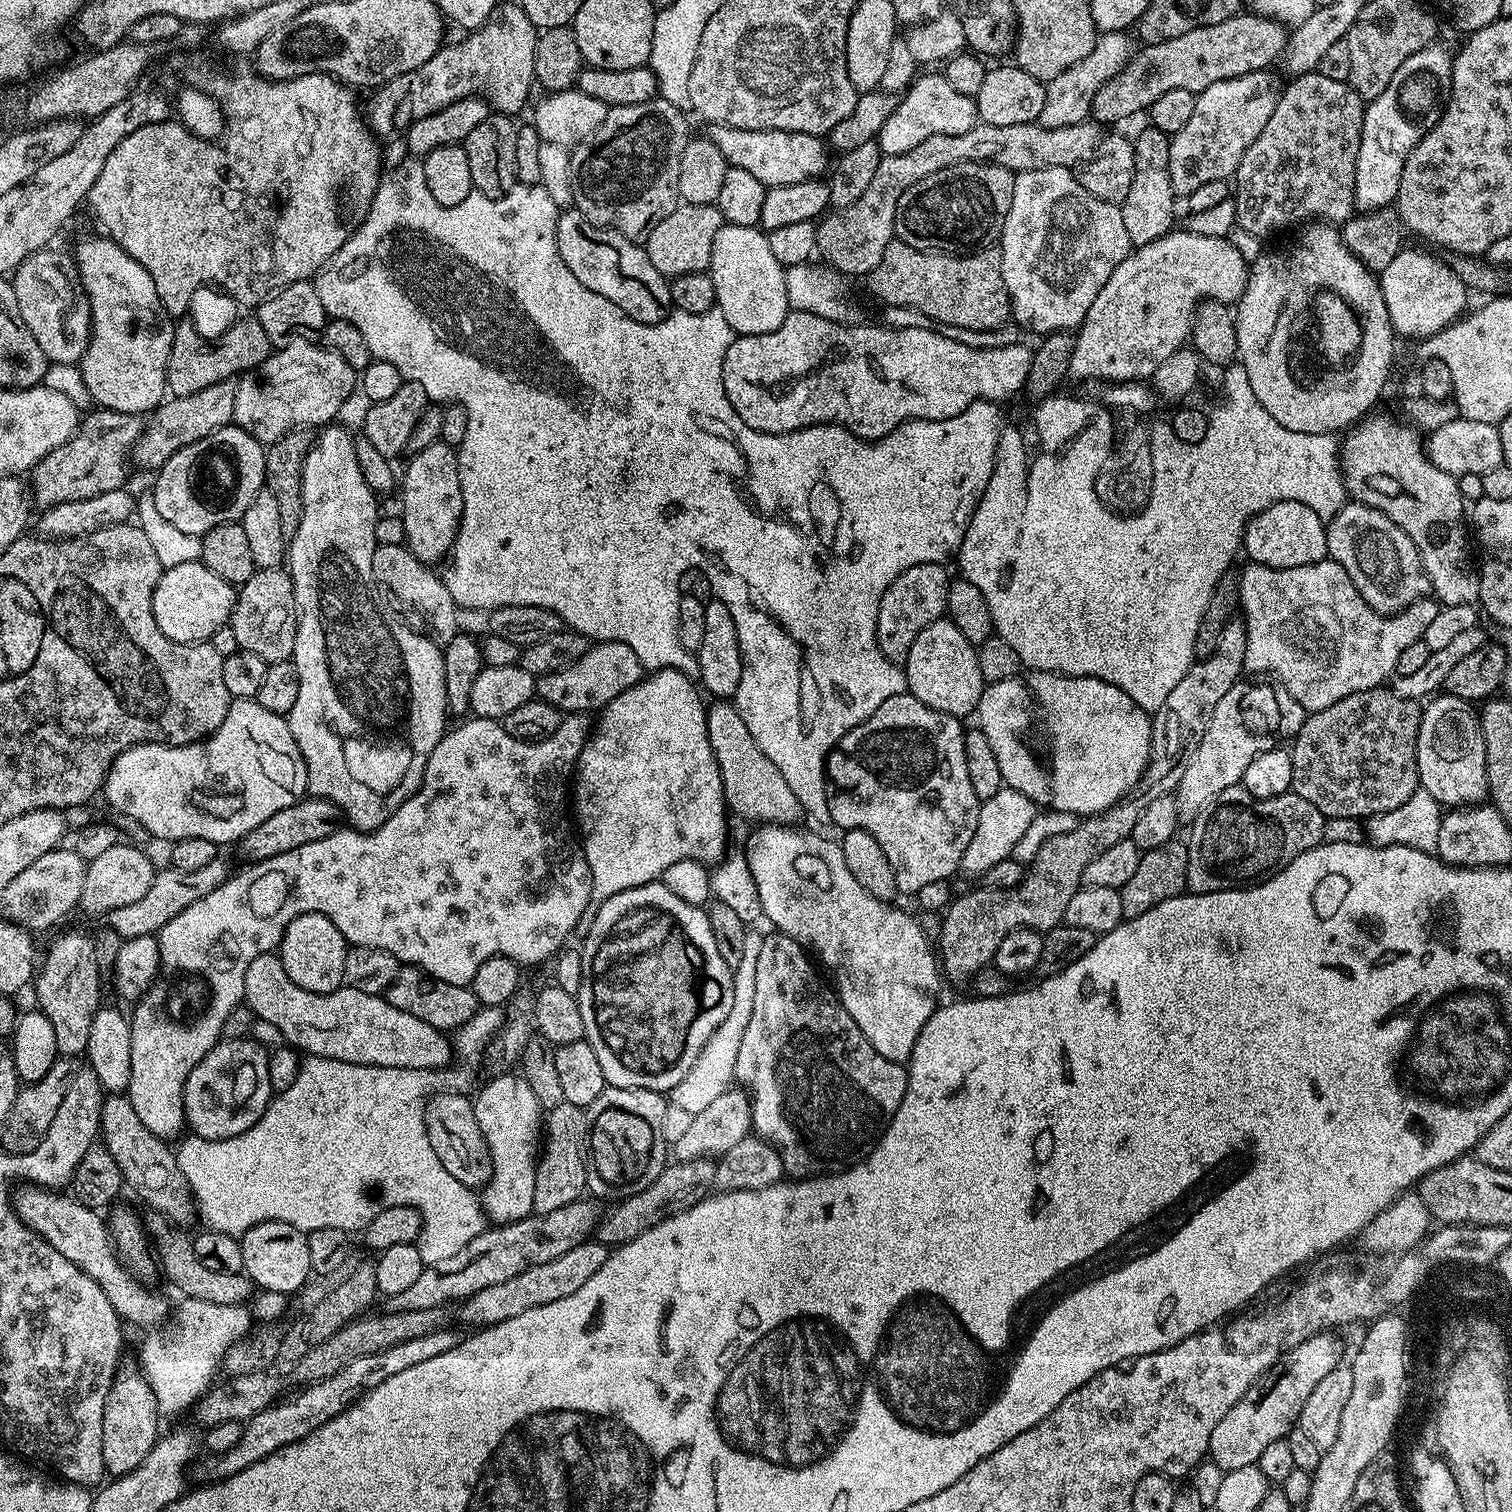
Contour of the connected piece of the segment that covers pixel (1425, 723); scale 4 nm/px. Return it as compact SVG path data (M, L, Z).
M1447 694L1437 695L1427 704L1420 714L1416 743L1420 787L1434 794L1437 802L1449 809L1481 803L1488 795L1488 783L1486 742L1482 738L1477 709L1469 701Z

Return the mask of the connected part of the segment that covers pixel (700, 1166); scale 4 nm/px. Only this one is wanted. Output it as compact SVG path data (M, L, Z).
M712 1158L669 1163L649 1188L633 1196L623 1197L619 1202L613 1203L616 1205L609 1212L607 1209L601 1215L600 1223L596 1225L595 1239L602 1244L619 1246L638 1238L638 1234L650 1230L655 1224L671 1216L673 1212L682 1211L686 1207L685 1201L713 1187L716 1163L717 1161Z

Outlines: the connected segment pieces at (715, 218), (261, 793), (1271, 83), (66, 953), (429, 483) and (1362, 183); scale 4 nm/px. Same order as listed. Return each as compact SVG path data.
M679 204L674 214L666 214L654 230L645 236L642 247L654 265L654 270L666 278L707 272L710 266L710 250L714 248L714 234L726 223L724 215L715 204Z
M254 699L233 700L226 718L222 718L222 726L207 740L182 746L139 744L120 752L110 766L102 796L108 799L112 810L138 818L157 841L204 838L224 846L231 840L239 842L254 826L262 826L266 818L278 814L278 810L286 810L286 806L305 799L307 792L306 762L298 750L298 742L294 742L294 734L290 734L287 719L266 710Z
M1265 70L1226 78L1199 92L1190 122L1170 136L1170 182L1177 197L1188 197L1206 182L1235 177L1242 154L1246 154L1250 142L1262 134L1266 122L1270 122L1270 114L1274 114L1282 84L1272 74Z
M64 932L48 948L48 953L43 953L42 963L34 976L34 989L40 1011L53 1023L55 1041L60 1056L80 1058L88 1051L90 1042L90 1026L94 1023L94 1014L102 1006L100 1000L100 970L94 956L93 937L84 932Z
M437 442L426 446L426 450L415 453L411 457L404 476L402 472L402 488L404 484L404 539L409 552L414 554L422 563L429 566L436 566L440 559L452 551L452 544L456 541L456 532L460 528L462 518L462 486L458 482L458 458L457 449L453 445Z
M1440 42L1428 44L1422 50L1418 50L1418 54L1410 54L1410 58L1406 58L1406 62L1398 66L1394 78L1390 78L1390 86L1386 86L1386 90L1382 90L1382 94L1378 94L1378 98L1371 100L1365 107L1362 142L1358 146L1358 166L1354 176L1354 198L1361 213L1395 205L1406 158L1410 158L1414 146L1422 142L1425 134L1439 122L1444 113L1444 105L1452 92L1452 57L1453 53L1447 52Z

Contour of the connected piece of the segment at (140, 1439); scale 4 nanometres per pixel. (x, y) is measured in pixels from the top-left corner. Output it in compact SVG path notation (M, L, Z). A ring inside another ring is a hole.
M121 1359L106 1398L106 1410L102 1414L102 1462L109 1477L130 1474L130 1470L137 1468L142 1458L150 1454L161 1431L160 1421L162 1416L157 1411L154 1390L139 1363L135 1359Z

